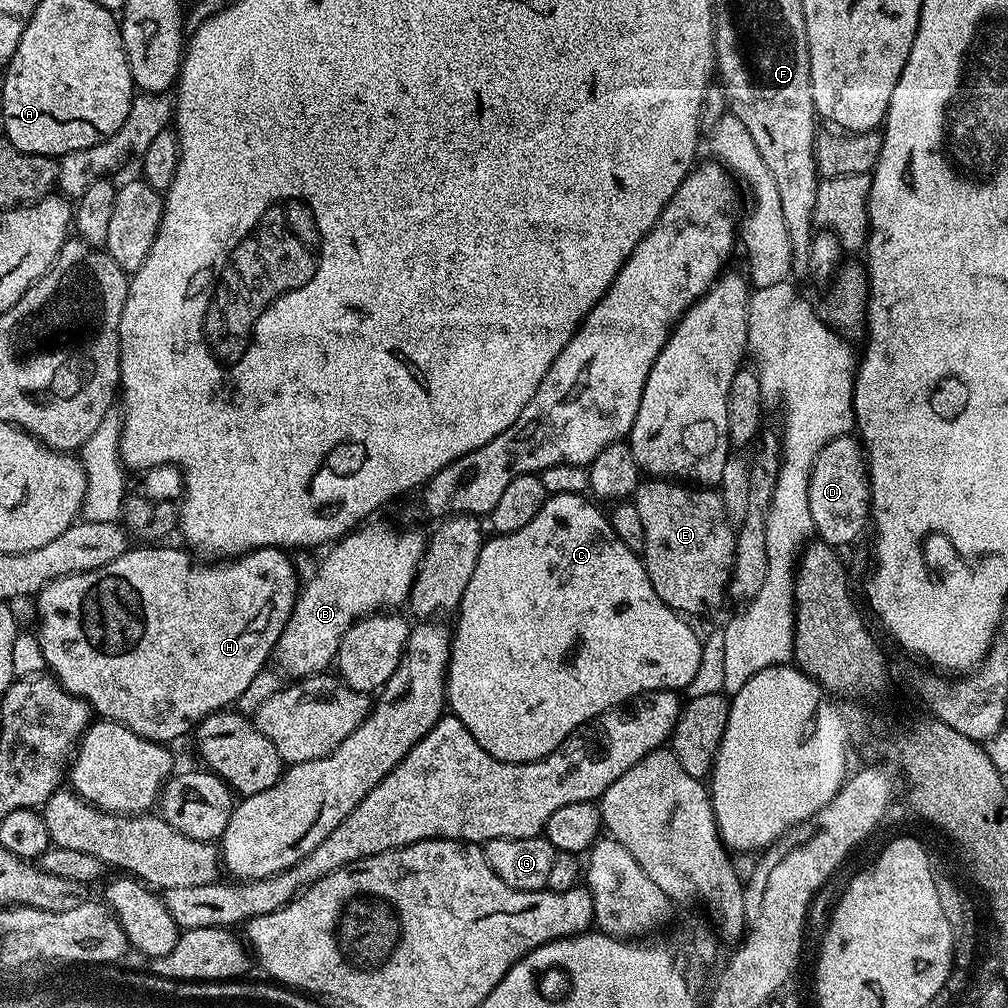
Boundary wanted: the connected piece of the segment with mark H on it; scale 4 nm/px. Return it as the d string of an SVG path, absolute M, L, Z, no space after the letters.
M168 546L129 547L128 552L122 554L122 558L114 558L114 562L106 566L50 582L34 600L36 616L40 619L40 652L48 663L47 671L68 693L86 701L97 717L113 720L116 724L126 726L134 734L157 742L176 740L187 732L189 735L201 720L235 705L232 703L239 696L247 694L248 687L263 670L264 663L275 653L282 630L292 617L298 595L296 565L293 557L283 548L256 548L235 558L205 562L183 547L180 547L181 549L164 547Z

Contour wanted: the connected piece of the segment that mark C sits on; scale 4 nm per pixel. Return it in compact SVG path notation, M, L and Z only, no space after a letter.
M554 493L545 500L542 510L538 510L538 514L534 514L534 518L530 518L530 522L522 526L522 530L501 532L485 539L478 554L478 566L474 566L474 575L466 586L466 594L462 594L448 659L446 704L451 715L457 716L462 726L466 726L470 734L474 734L474 742L478 742L478 746L482 746L486 754L502 762L525 764L549 756L573 730L581 728L588 720L606 710L617 708L619 704L627 704L645 692L676 692L687 689L702 665L701 637L696 637L695 630L687 624L689 621L681 613L666 606L666 602L662 602L662 598L654 594L654 590L648 586L643 559L632 552L626 542L617 538L611 519L605 513L603 516L591 502L593 503L584 494Z

